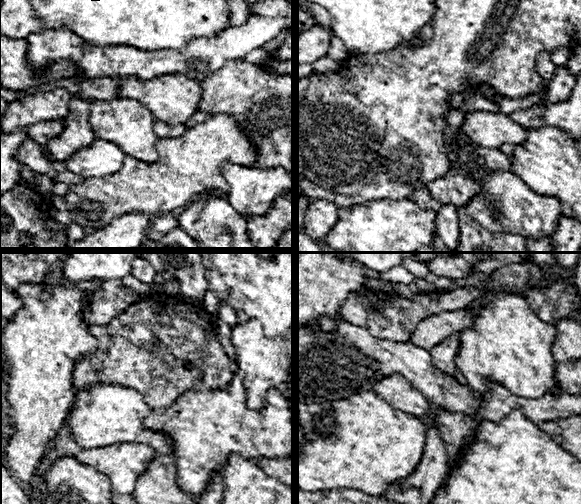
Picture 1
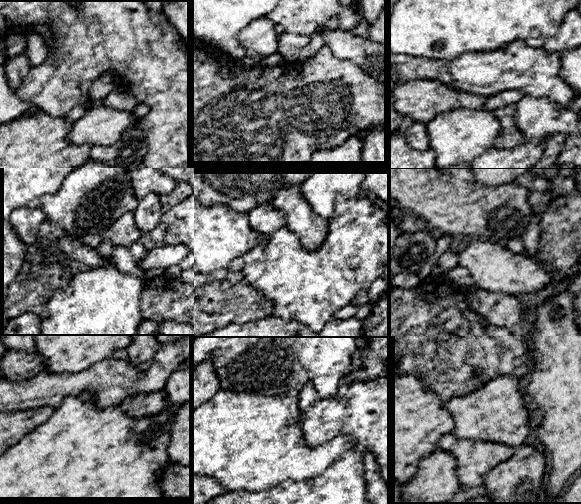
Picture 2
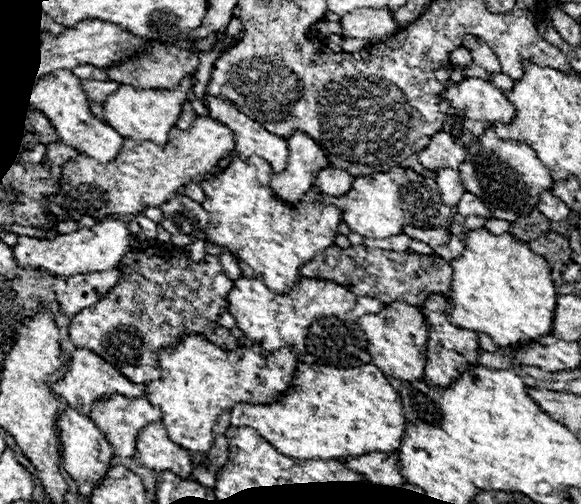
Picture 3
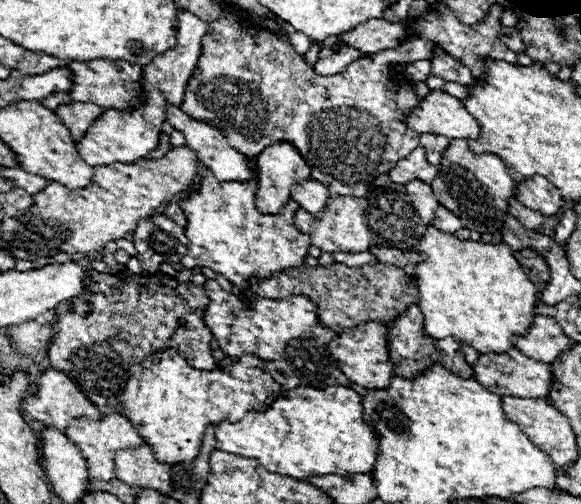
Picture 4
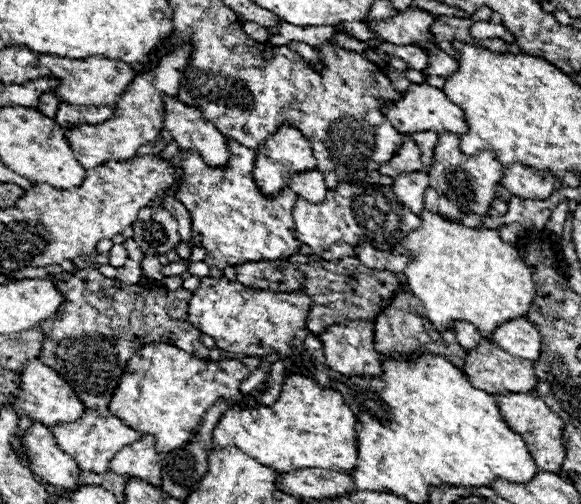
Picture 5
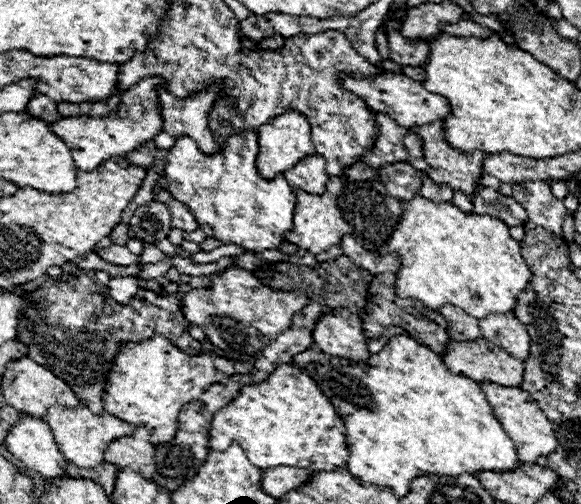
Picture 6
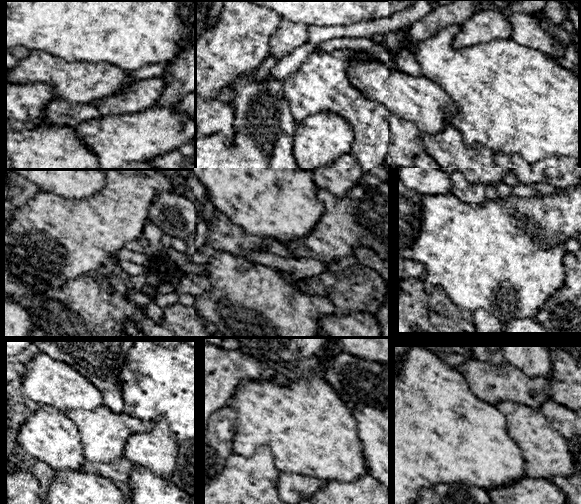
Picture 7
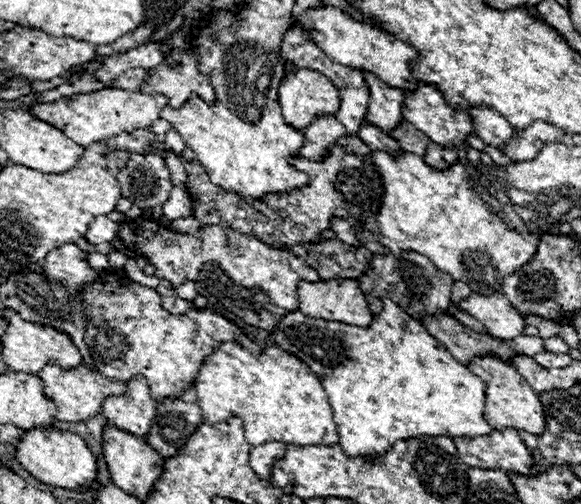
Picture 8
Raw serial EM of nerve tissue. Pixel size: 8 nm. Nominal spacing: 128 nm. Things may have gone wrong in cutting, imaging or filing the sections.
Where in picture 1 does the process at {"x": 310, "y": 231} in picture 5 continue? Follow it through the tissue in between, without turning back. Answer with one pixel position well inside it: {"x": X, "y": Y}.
{"x": 380, "y": 232}

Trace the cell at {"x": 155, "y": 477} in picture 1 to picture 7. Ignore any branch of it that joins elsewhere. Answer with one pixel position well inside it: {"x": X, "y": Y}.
{"x": 157, "y": 451}

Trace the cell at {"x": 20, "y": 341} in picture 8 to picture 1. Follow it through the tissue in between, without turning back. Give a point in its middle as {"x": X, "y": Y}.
{"x": 105, "y": 415}

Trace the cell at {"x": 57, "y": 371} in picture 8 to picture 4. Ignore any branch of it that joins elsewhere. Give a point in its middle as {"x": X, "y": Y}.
{"x": 98, "y": 441}

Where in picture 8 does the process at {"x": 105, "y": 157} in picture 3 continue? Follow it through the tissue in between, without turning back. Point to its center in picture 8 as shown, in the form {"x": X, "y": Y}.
{"x": 31, "y": 142}

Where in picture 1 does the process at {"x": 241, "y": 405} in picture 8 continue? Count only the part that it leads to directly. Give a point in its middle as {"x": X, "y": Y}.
{"x": 363, "y": 445}

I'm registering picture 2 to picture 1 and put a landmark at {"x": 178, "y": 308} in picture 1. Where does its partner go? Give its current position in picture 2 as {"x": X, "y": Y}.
{"x": 407, "y": 307}

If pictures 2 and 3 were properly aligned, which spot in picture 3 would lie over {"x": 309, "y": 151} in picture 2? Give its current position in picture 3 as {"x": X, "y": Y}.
{"x": 288, "y": 135}

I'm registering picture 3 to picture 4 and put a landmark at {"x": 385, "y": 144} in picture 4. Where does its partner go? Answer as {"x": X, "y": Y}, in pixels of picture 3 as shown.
{"x": 406, "y": 122}

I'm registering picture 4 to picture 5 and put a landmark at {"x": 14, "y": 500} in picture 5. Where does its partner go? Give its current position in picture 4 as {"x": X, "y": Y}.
{"x": 14, "y": 500}

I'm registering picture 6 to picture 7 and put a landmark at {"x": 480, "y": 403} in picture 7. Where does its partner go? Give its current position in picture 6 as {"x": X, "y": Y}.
{"x": 450, "y": 378}

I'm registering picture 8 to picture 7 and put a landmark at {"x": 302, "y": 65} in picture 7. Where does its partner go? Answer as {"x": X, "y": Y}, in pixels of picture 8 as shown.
{"x": 288, "y": 39}

